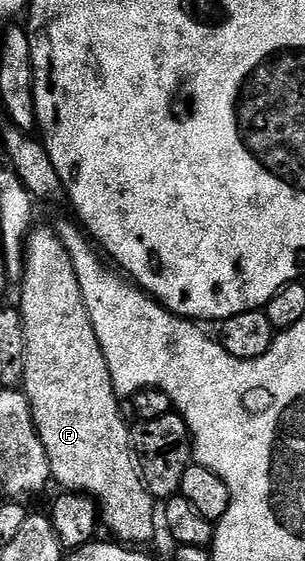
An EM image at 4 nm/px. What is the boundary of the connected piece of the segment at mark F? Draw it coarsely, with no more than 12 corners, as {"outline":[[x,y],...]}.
{"outline":[[60,234],[20,280],[49,474],[114,540],[159,531]]}

